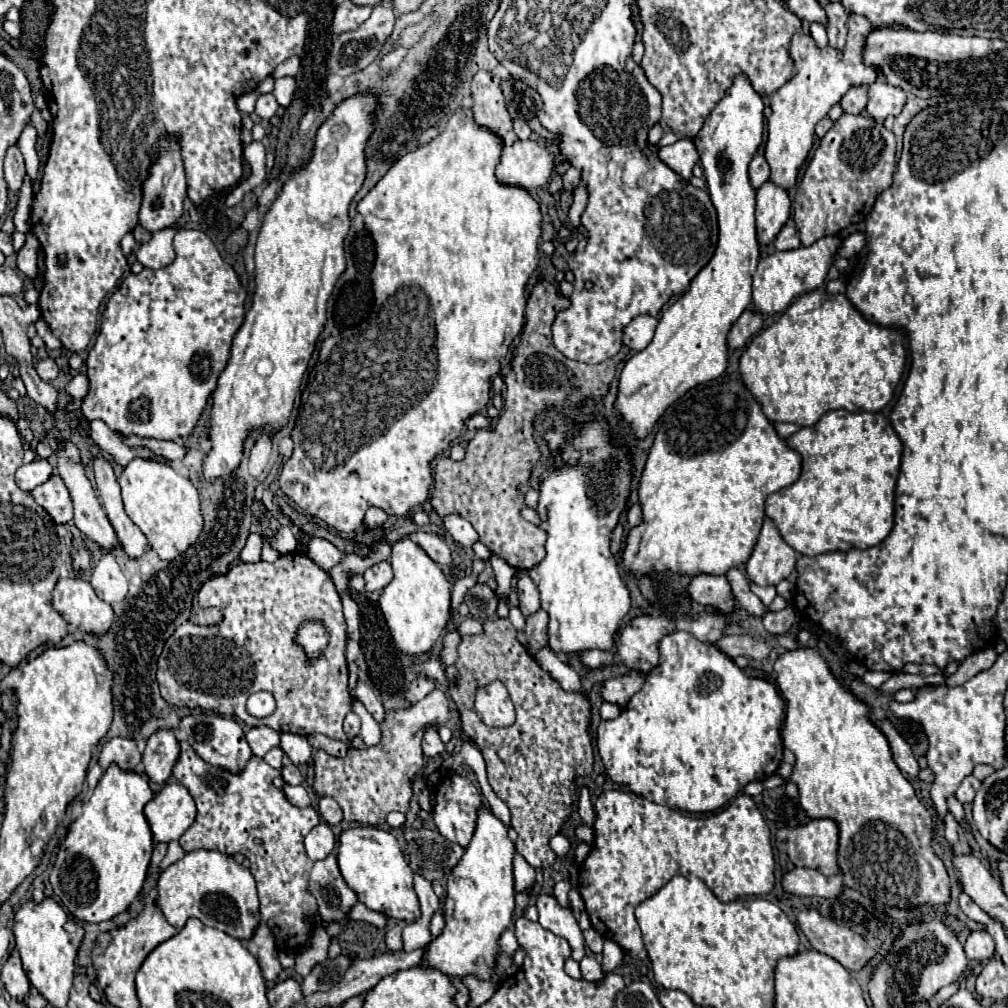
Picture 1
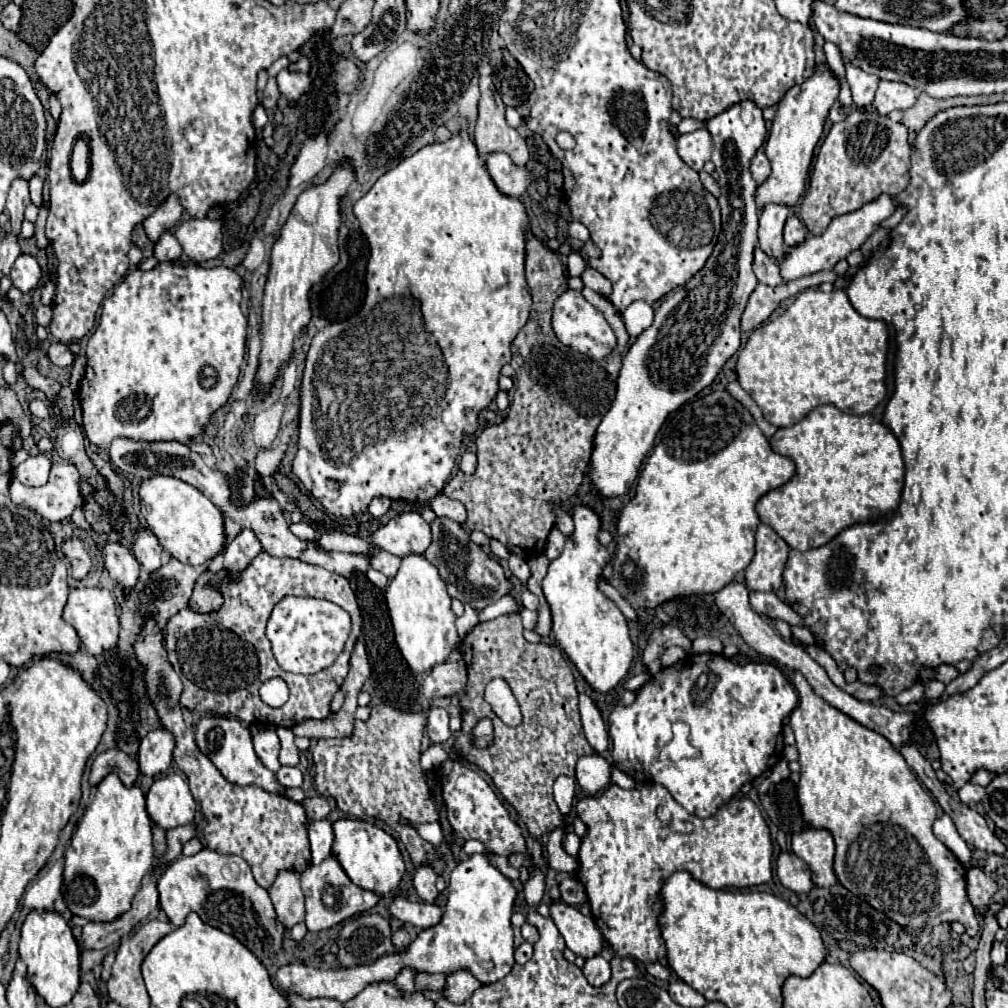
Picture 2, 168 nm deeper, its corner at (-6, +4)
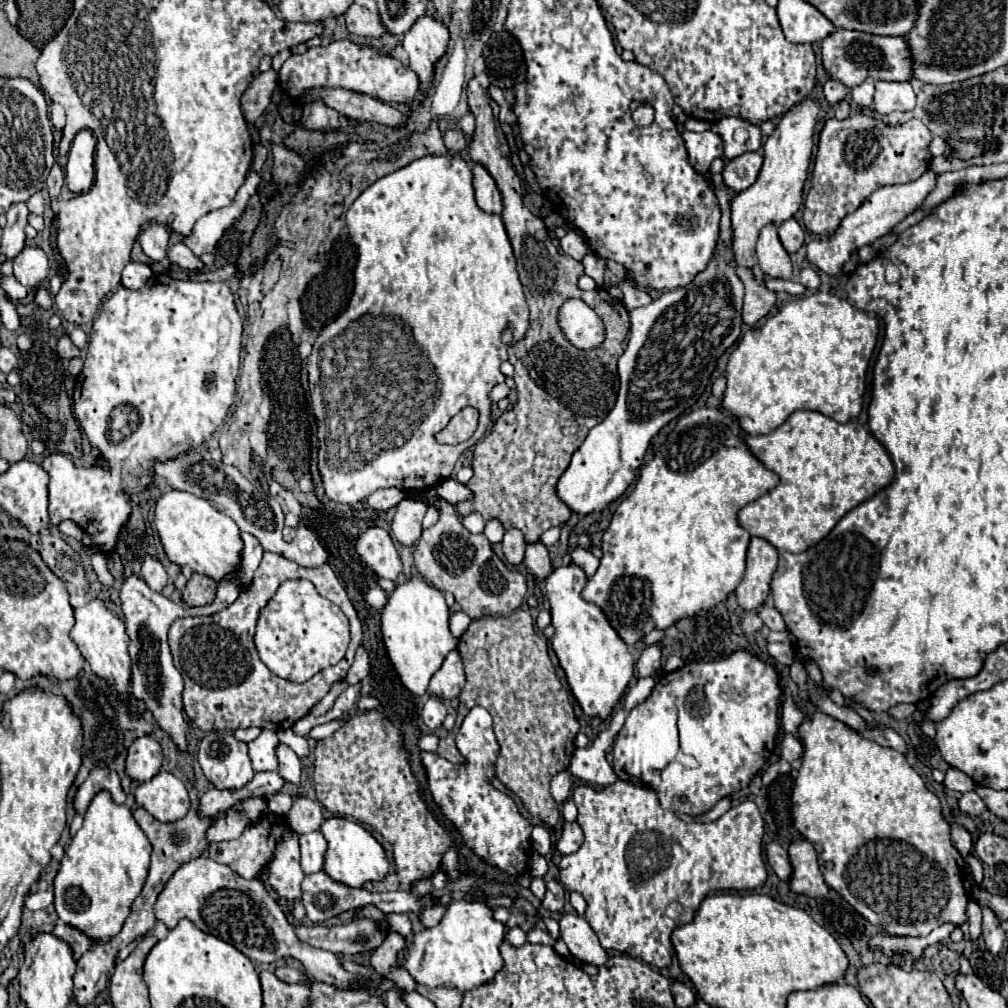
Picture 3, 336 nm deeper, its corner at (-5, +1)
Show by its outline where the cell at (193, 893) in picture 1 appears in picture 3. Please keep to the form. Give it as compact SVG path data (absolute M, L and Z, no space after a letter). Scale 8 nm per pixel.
M199 857L181 865L159 893L153 905L153 913L157 921L165 923L169 929L173 929L179 919L189 919L201 931L237 947L251 961L273 963L289 955L299 959L315 981L325 981L339 989L353 989L357 983L361 983L363 991L371 995L377 993L377 989L369 985L367 977L345 971L335 953L315 949L299 941L285 913L281 913L279 905L267 895L267 889L259 879L243 879L227 865L221 865L209 857Z

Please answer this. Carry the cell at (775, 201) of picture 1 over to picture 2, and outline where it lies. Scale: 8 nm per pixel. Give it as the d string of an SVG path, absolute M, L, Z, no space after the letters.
M766 204L760 212L760 228L758 228L758 242L760 248L780 260L784 256L784 240L782 230L784 222L790 214L790 208L784 204Z

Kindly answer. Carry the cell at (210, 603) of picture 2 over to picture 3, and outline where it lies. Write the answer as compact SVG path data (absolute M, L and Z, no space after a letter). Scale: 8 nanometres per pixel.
M193 573L183 589L183 601L193 607L193 605L207 605L215 597L215 587L217 583L205 575Z

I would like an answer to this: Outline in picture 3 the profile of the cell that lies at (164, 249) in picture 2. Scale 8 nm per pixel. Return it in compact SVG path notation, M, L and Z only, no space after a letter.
M185 243L173 245L167 255L169 255L169 261L171 261L173 265L179 265L181 269L187 269L187 271L199 271L199 269L205 267L203 261L201 261Z

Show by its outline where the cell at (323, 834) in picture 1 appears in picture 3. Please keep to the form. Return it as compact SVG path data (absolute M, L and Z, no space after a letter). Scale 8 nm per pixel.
M319 831L299 835L301 845L301 869L303 873L317 873L323 869L323 857L327 849L327 841Z

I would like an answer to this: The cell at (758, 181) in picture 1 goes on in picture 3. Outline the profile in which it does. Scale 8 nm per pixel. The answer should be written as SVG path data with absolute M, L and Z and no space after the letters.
M747 151L747 153L727 161L727 165L723 167L723 173L721 173L725 187L729 187L735 193L751 187L761 171L761 165L763 165L763 157L757 151Z

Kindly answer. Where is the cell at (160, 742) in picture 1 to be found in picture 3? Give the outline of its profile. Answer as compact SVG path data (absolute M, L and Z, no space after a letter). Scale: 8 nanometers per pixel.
M149 735L139 737L133 741L133 745L129 747L129 755L125 761L125 773L133 779L133 781L149 781L159 769L161 769L161 747L155 739L151 739Z

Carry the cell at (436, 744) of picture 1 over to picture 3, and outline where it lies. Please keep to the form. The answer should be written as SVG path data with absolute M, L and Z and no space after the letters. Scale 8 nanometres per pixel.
M429 697L423 705L423 721L431 731L437 731L447 715L447 709L439 697Z

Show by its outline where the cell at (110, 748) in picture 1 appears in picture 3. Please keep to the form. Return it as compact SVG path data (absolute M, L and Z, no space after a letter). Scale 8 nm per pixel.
M93 769L93 773L89 773L89 777L85 779L85 783L79 787L73 807L77 815L85 815L91 799L99 793L99 791L109 791L111 799L115 803L125 803L125 793L121 789L121 781L117 777L117 773L113 773L111 769Z

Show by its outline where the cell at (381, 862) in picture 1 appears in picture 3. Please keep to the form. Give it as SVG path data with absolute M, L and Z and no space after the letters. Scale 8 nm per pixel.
M329 817L321 823L319 831L323 833L323 837L327 841L323 871L333 881L343 883L347 887L363 887L367 881L383 879L389 873L389 863L387 863L383 847L359 823L345 819L345 817Z

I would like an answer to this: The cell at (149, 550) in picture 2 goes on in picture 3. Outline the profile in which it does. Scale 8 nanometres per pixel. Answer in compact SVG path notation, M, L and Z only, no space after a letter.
M147 557L147 559L143 561L141 579L143 579L153 591L163 591L165 585L167 585L167 581L169 581L165 567L163 567L159 561L151 559L151 557Z

